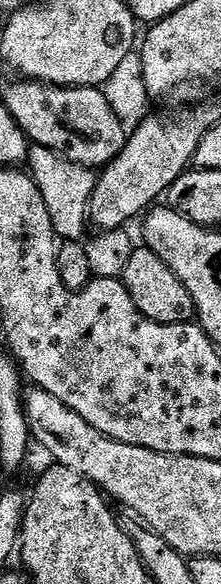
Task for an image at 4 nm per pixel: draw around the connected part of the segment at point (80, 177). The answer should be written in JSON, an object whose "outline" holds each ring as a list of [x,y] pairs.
{"outline":[[[40,145],[30,146],[26,164],[31,178],[41,191],[41,199],[45,199],[45,207],[49,207],[49,219],[53,219],[56,238],[82,242],[83,224],[86,226],[89,221],[89,202],[95,190],[96,174],[90,169],[69,163],[58,153]]]}

